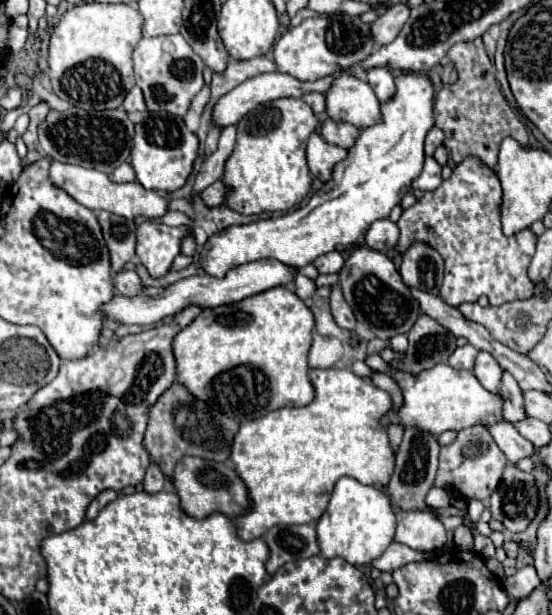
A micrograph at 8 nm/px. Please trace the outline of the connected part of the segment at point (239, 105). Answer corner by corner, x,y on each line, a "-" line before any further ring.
271,72
271,74
261,74
261,76
255,76
255,78
249,78
241,86
233,88
229,94
225,94
217,100
217,104
211,108
209,126
225,128
229,124
237,124
249,110
253,110
257,104
263,104
263,102
269,102
269,100
277,100
277,98
283,98
283,96
301,98
305,92
325,92
331,86
331,80
333,80
333,76
325,76
325,78
315,80
315,82
299,82
293,76
281,74
281,72

